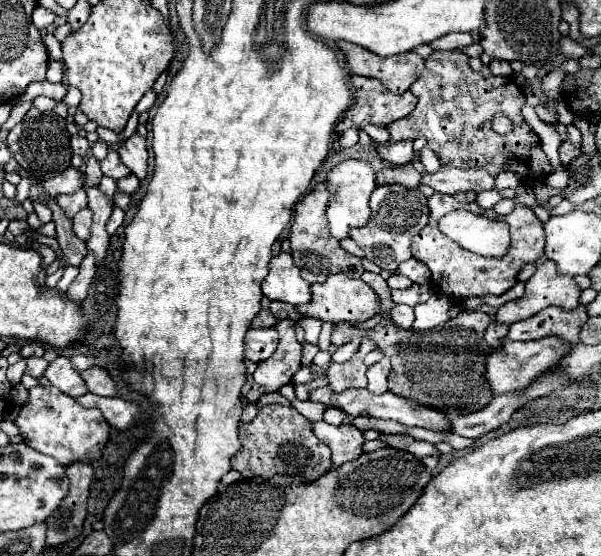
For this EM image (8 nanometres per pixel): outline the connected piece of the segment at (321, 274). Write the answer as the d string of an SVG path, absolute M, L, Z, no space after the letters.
M320 186L318 190L310 192L308 196L304 196L298 204L296 204L296 214L294 214L294 222L288 234L290 246L292 246L292 258L294 264L300 268L302 278L308 280L310 284L314 282L324 282L328 276L338 274L338 272L346 272L348 276L360 278L364 268L362 268L362 260L348 254L338 240L334 240L328 232L326 232L326 204L330 200L330 190L326 186Z

